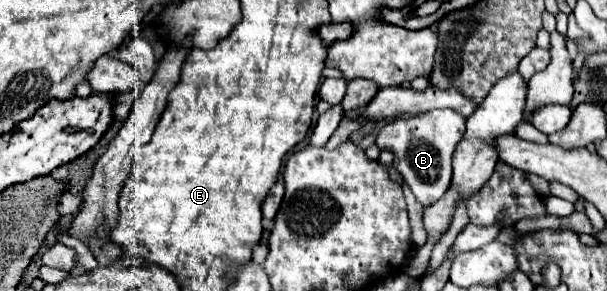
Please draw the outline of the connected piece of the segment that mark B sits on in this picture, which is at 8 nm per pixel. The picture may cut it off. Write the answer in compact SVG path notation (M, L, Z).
M437 109L411 119L397 119L385 125L377 135L377 147L393 151L393 167L401 173L415 199L431 205L449 189L451 183L451 155L465 133L465 119L453 109Z

